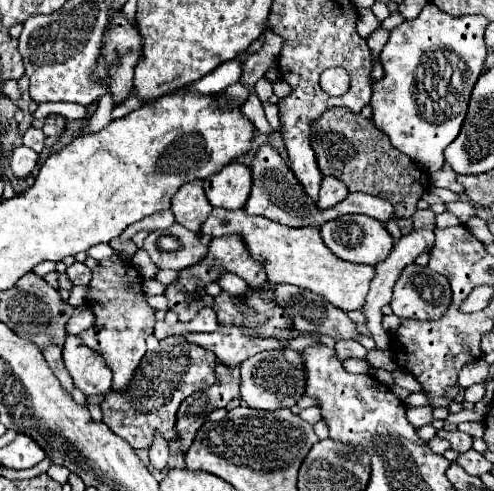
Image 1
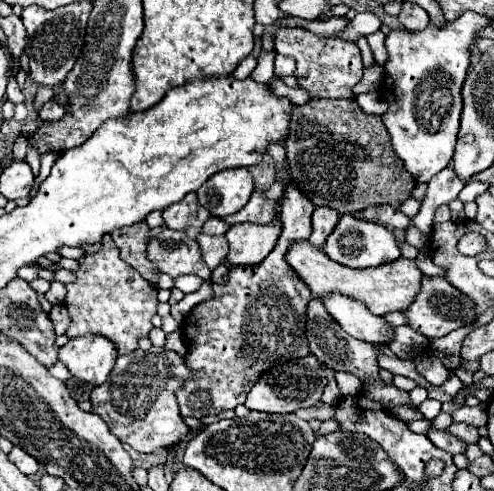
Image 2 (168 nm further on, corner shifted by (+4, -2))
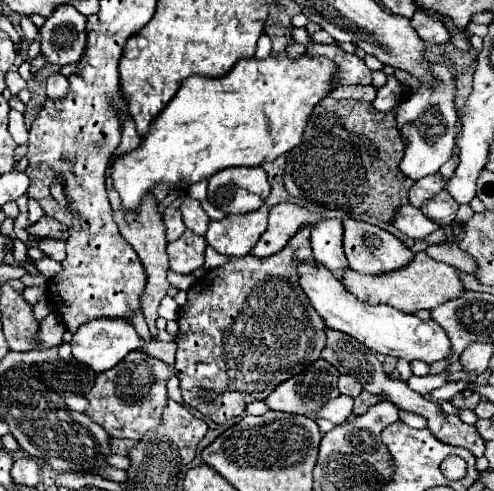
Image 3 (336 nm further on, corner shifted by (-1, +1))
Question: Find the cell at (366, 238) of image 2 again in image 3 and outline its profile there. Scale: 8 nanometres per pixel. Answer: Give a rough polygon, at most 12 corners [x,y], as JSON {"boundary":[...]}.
{"boundary":[[344,221],[344,253],[358,273],[400,269],[414,257],[392,233]]}

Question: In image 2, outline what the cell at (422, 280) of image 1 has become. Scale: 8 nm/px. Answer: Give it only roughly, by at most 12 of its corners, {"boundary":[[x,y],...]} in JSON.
{"boundary":[[443,278],[423,280],[409,326],[441,338],[477,320],[475,304]]}

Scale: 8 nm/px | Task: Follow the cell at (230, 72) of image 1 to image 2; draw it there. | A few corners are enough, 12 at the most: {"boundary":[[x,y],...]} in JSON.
{"boundary":[[249,54],[231,76],[249,78],[257,66],[257,58]]}

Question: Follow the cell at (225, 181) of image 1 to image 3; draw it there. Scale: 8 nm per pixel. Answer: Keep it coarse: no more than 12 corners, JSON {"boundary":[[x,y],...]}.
{"boundary":[[228,167],[208,181],[226,215],[258,209],[270,185],[262,167]]}

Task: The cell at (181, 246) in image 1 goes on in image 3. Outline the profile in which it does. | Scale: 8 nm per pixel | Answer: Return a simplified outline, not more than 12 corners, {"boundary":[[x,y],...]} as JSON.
{"boundary":[[186,229],[168,243],[170,269],[204,265],[206,239]]}

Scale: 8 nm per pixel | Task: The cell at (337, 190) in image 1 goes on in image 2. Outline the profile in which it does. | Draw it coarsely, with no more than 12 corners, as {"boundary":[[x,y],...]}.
{"boundary":[[315,208],[309,242],[323,250],[337,226],[337,210]]}

